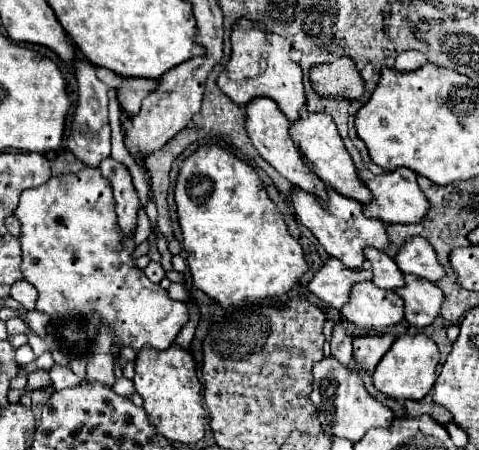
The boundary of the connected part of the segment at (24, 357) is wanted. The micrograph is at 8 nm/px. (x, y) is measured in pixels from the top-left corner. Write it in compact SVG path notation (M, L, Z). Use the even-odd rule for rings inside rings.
M24 344L24 346L16 348L16 362L18 362L20 366L30 364L30 362L34 362L34 360L36 360L36 356L34 356L34 352L32 352L30 344Z

